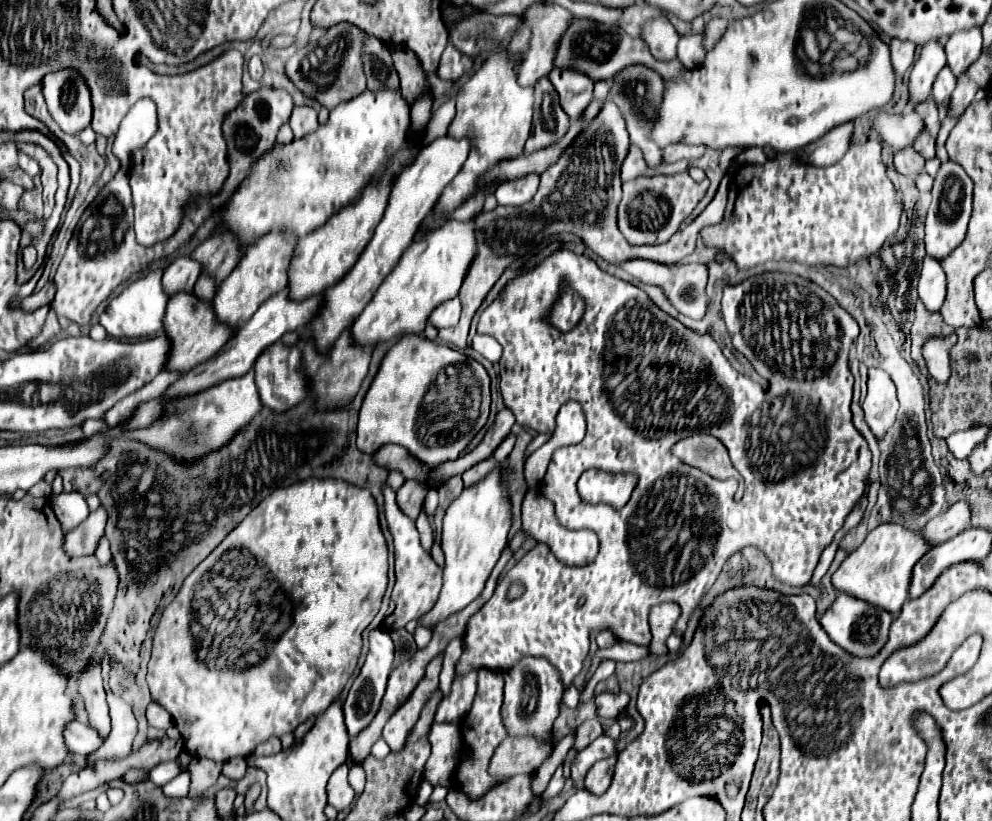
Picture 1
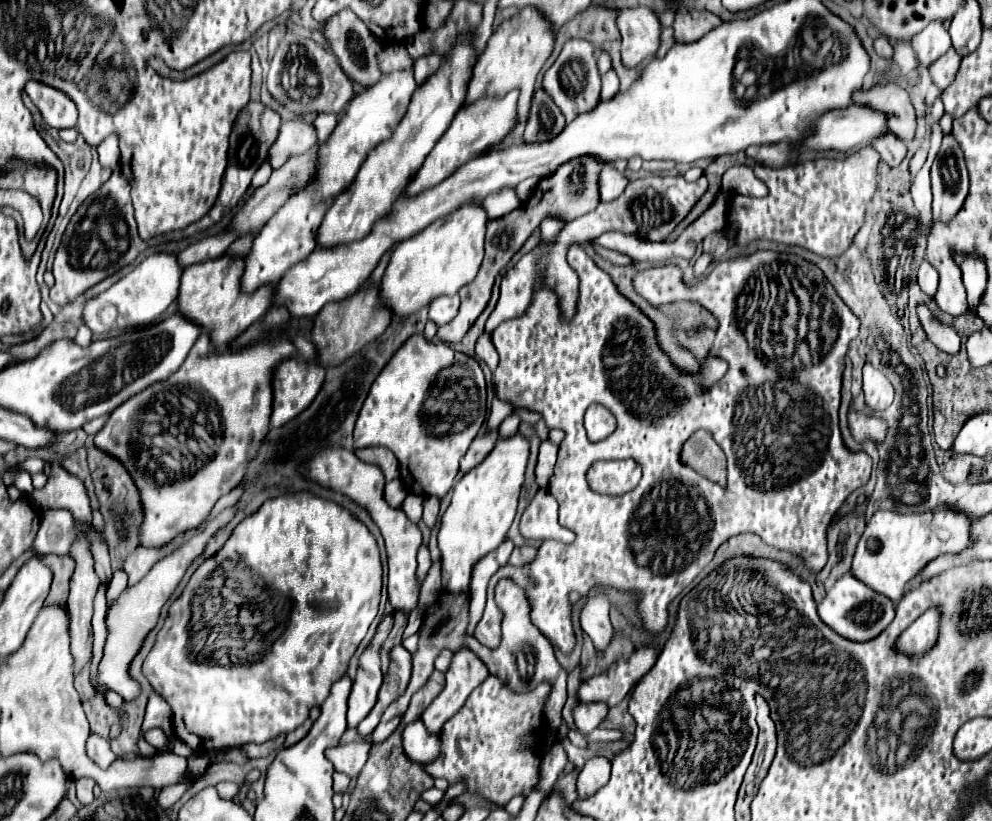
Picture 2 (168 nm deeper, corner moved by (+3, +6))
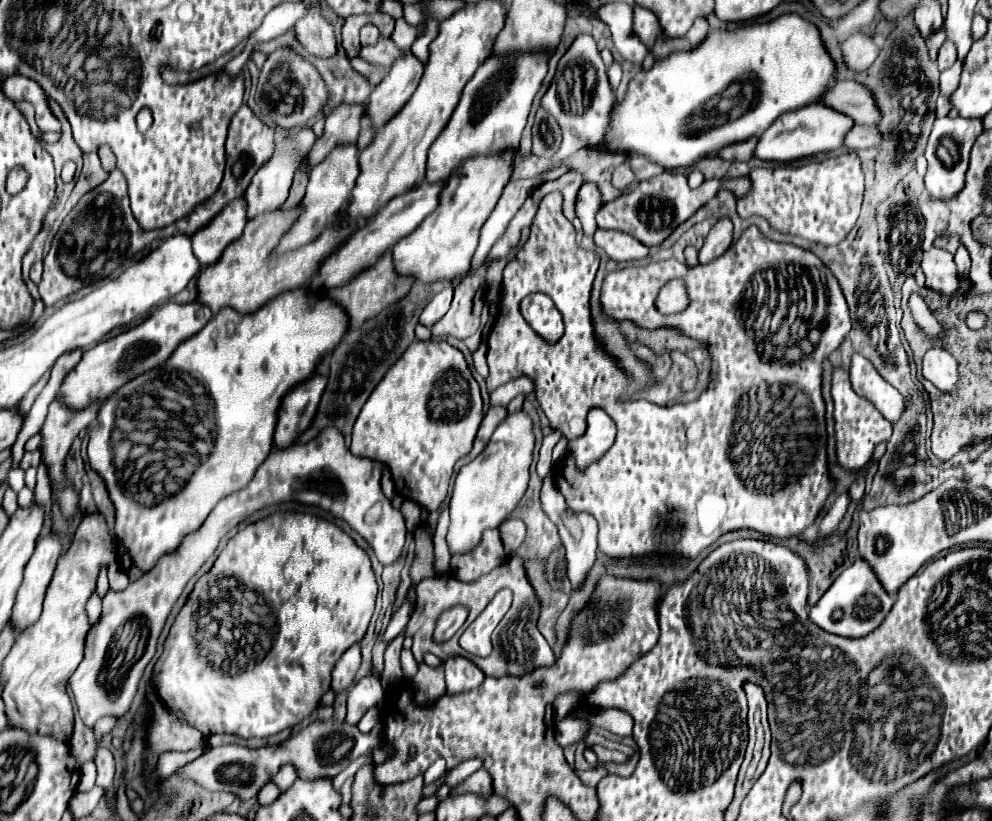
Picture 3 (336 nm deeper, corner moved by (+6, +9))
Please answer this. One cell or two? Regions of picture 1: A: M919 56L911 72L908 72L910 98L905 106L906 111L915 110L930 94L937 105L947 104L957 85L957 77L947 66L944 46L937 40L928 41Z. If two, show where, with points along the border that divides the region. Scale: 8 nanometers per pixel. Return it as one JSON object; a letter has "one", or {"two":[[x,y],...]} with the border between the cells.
{"A":{"two":[[946,66],[935,76],[931,86],[931,93]]}}

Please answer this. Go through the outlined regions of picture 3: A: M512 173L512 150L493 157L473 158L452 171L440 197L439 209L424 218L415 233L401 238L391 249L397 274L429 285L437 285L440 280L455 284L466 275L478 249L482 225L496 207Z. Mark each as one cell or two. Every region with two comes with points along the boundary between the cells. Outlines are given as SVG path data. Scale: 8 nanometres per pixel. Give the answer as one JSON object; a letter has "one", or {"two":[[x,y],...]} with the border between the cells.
{"A":"one"}

